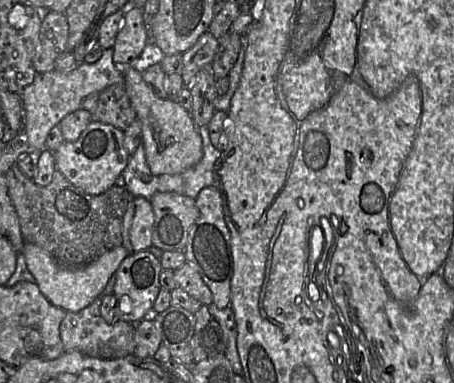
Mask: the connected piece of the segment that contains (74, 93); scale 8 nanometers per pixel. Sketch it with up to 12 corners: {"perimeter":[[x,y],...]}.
{"perimeter":[[112,48],[66,72],[35,74],[20,93],[29,155],[69,113],[94,111],[124,85]]}

